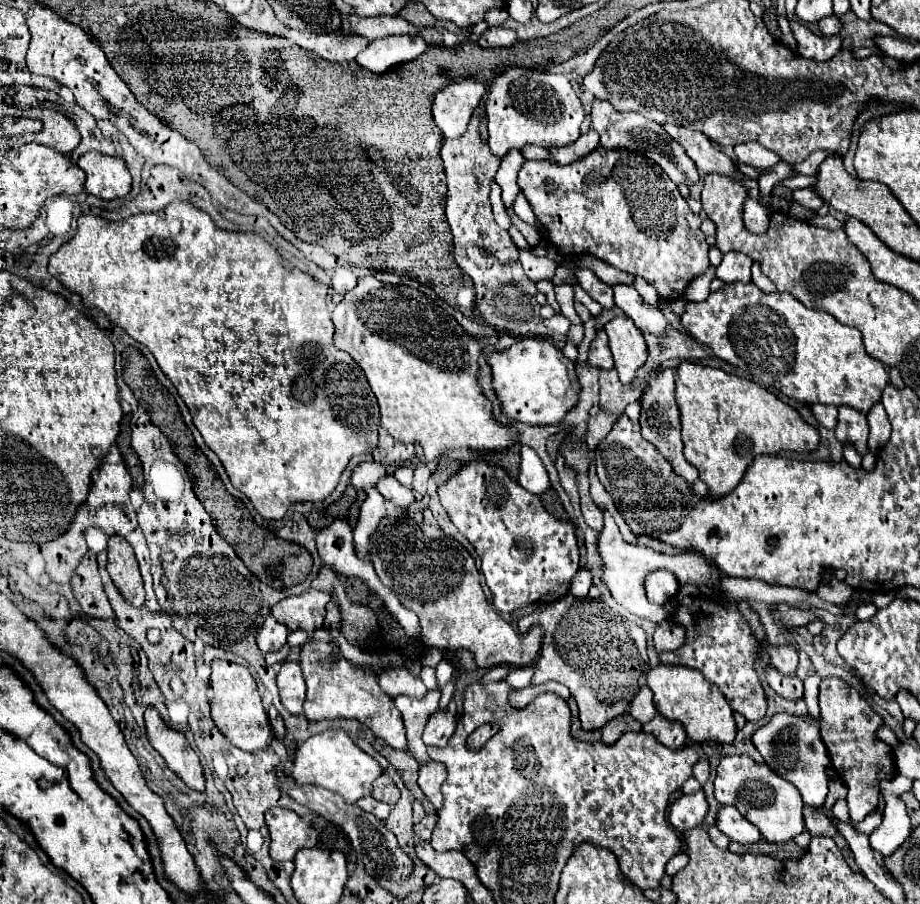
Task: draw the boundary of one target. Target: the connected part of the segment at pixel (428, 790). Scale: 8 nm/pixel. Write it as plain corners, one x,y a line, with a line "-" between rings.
429,761
419,769
419,787
427,795
427,799
435,805
435,809
441,809
443,805
443,795
441,795
441,785
447,777
447,769
443,763

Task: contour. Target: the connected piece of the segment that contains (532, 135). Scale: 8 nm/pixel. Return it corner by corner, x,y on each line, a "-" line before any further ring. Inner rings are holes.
513,67
493,81
485,109
489,127
487,145
499,159
509,149
521,149
525,145
571,145
577,141
579,127
585,119
583,103
565,75
551,75
523,67

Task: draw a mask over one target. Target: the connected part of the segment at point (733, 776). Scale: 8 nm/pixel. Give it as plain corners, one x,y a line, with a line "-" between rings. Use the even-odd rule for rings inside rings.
745,755
723,757
717,767
715,799
721,805
737,807
743,817
761,829
761,835
769,843
785,843
805,831
803,823
803,801
797,787
773,773
765,763
755,763

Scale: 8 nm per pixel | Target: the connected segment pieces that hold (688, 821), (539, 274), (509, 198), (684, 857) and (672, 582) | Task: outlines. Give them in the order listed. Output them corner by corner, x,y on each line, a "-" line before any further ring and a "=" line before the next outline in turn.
697,791
693,795
679,797
671,809
669,809
669,823
679,831
695,829
699,827
709,813
709,803
705,797
705,791
=
521,251
519,259
521,259
521,265
523,265
525,275
533,283
543,281
543,279
549,279
549,281
553,279
553,261
547,261
545,257
535,257
529,251
=
511,151
507,157
503,157
501,161
501,167
495,175
495,181
501,185
503,189
503,203
507,209
513,209
513,203
519,195
519,189
517,189
517,173
519,173
519,167
523,165
523,157
519,151
=
679,853
677,857
673,857
673,859
669,861
669,865
667,865
667,873
669,873
669,875
679,873
681,869
687,867
687,863
689,863
689,855
687,855
687,853
=
657,571
645,579
645,591
651,603
665,605
679,593
679,581
669,571

